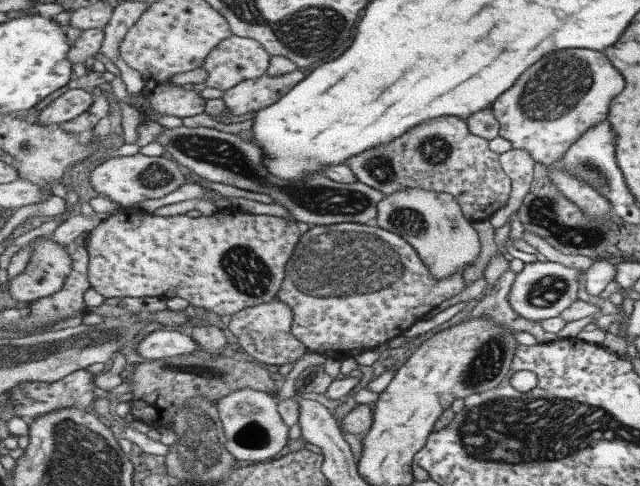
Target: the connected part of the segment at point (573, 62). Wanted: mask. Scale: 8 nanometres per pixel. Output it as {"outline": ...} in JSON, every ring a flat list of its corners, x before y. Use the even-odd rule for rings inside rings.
{"outline":[[568,48,556,50,540,58,540,62,530,66,514,86,496,98,490,110,500,123,499,135,509,140,513,149,527,150,537,163,552,166,565,150,584,134,584,131,606,120,610,100,622,90,624,90,622,74,612,66,602,51]]}

